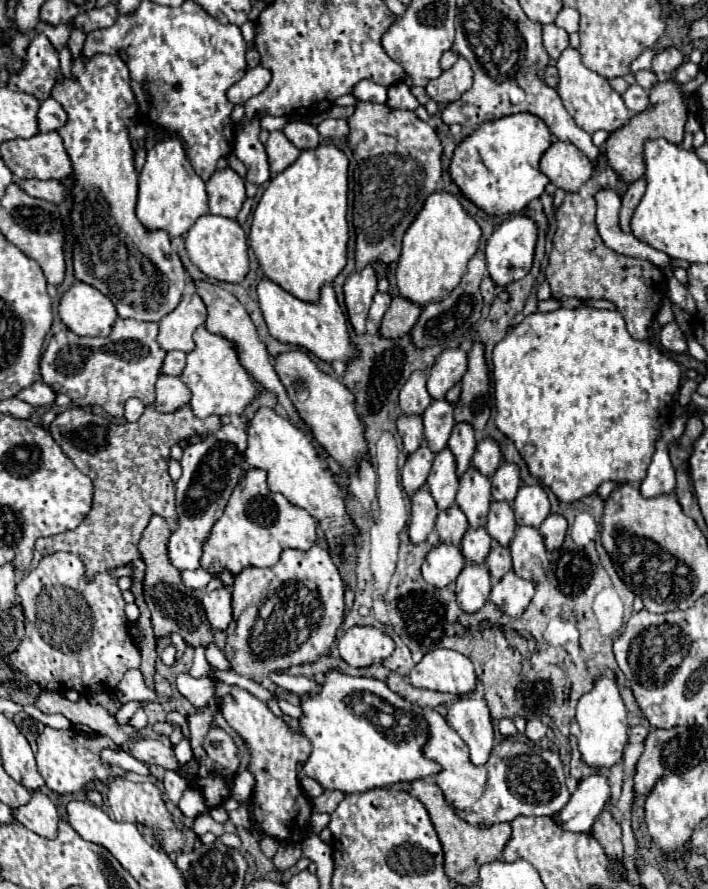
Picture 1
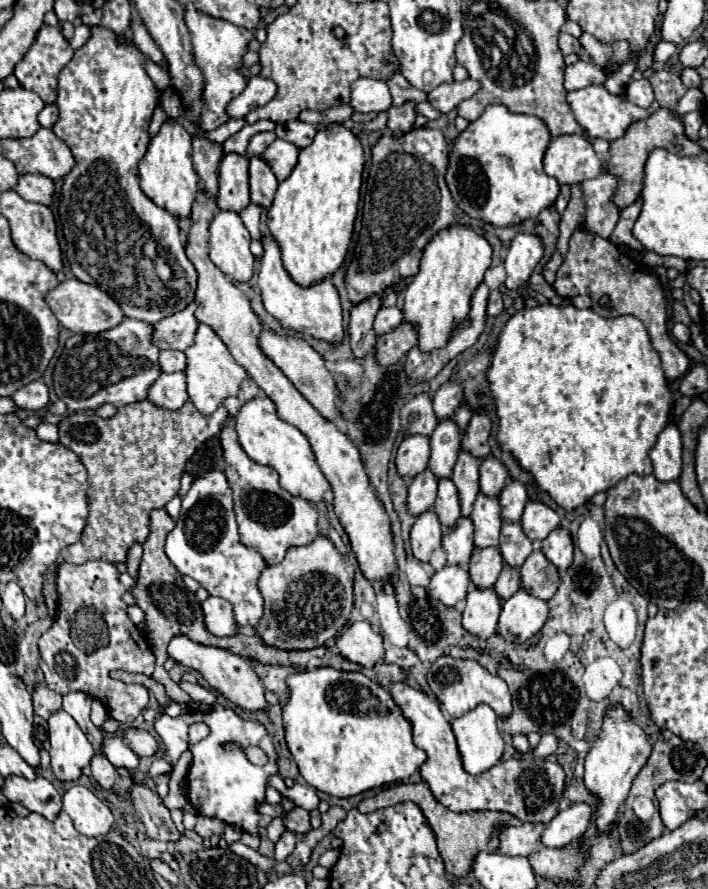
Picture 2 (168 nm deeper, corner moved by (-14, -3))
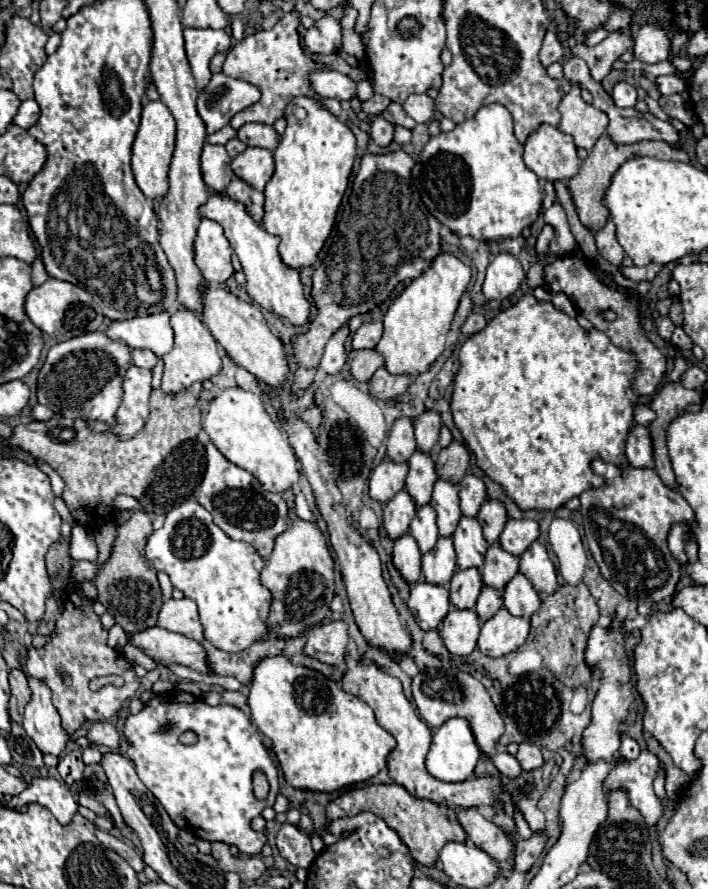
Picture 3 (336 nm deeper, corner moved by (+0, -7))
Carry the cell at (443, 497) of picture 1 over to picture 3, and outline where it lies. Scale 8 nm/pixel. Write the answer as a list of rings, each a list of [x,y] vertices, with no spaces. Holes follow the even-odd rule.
[[[424,504],[418,508],[414,520],[410,522],[410,534],[416,538],[422,552],[434,548],[438,540],[438,526],[436,526],[436,512],[432,504]]]

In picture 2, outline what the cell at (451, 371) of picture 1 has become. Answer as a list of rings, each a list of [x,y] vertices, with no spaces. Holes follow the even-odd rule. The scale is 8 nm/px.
[[[450,380],[446,384],[442,384],[438,388],[438,392],[432,396],[432,404],[434,404],[434,414],[438,420],[446,420],[452,418],[456,408],[462,404],[462,386],[458,380]]]

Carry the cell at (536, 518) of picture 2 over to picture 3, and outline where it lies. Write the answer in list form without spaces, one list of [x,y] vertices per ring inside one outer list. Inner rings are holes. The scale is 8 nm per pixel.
[[[510,518],[500,534],[500,544],[506,548],[510,554],[520,556],[536,538],[540,536],[540,526],[534,520],[514,520]]]

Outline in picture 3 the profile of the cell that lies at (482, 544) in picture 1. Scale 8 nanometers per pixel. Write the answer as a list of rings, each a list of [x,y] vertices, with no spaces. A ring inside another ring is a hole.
[[[478,568],[456,570],[450,580],[450,604],[456,608],[474,608],[482,586],[484,584]]]

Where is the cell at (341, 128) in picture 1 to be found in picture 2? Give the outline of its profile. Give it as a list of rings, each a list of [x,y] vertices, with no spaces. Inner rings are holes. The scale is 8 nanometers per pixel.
[[[406,102],[404,106],[392,106],[388,110],[388,130],[394,134],[406,134],[412,130],[416,112],[414,112],[414,102]]]

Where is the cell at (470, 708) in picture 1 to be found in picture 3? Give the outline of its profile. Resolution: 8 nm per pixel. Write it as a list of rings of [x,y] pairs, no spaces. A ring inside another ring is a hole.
[[[450,718],[432,736],[432,746],[430,746],[430,752],[428,752],[428,758],[426,758],[426,768],[438,780],[464,782],[466,778],[470,778],[474,774],[474,768],[476,768],[480,756],[482,756],[482,752],[476,744],[476,738],[472,734],[468,720]]]

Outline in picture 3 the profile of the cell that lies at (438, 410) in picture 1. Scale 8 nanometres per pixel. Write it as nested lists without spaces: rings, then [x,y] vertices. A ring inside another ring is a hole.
[[[416,450],[412,454],[412,458],[408,460],[408,478],[406,478],[406,490],[410,492],[410,496],[414,498],[414,502],[418,506],[428,504],[430,496],[432,496],[432,486],[438,480],[436,474],[436,462],[432,458],[432,454]]]

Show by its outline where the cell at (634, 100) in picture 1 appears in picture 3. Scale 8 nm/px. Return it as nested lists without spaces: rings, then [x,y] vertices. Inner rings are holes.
[[[618,82],[612,90],[612,98],[614,98],[614,104],[618,108],[634,108],[634,104],[636,104],[636,86],[632,86],[628,82]]]

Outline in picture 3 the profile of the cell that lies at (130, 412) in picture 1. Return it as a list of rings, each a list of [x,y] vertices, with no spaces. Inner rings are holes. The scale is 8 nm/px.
[[[132,364],[130,372],[126,372],[124,398],[116,412],[114,432],[120,438],[130,438],[144,426],[148,416],[150,392],[152,392],[152,370],[144,370]]]

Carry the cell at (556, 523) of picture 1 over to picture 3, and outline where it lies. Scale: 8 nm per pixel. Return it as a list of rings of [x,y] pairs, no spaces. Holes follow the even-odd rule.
[[[536,540],[526,548],[526,552],[520,556],[520,572],[528,576],[528,580],[534,584],[538,592],[554,592],[558,588],[556,582],[556,568],[548,556],[546,546]]]

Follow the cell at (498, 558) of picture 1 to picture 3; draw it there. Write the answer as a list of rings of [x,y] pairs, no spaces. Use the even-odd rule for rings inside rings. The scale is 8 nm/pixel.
[[[490,586],[482,588],[478,602],[476,602],[476,612],[482,622],[488,620],[490,616],[494,616],[494,612],[498,612],[498,608],[502,608],[502,604],[504,604],[502,594],[504,594],[504,590],[498,590],[498,588],[490,588]]]

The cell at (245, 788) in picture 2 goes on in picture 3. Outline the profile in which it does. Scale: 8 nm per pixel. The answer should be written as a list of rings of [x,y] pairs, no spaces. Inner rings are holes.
[[[180,690],[158,694],[138,714],[128,714],[124,734],[136,772],[178,828],[208,842],[234,844],[242,854],[258,854],[266,844],[266,834],[254,832],[250,822],[260,816],[266,806],[274,804],[278,794],[278,770],[256,726],[240,708],[228,704],[208,706],[202,698],[178,692]],[[176,728],[178,736],[184,730],[196,732],[198,742],[192,746],[176,744]],[[258,768],[264,770],[270,782],[266,800],[258,800],[252,792],[252,772]]]

